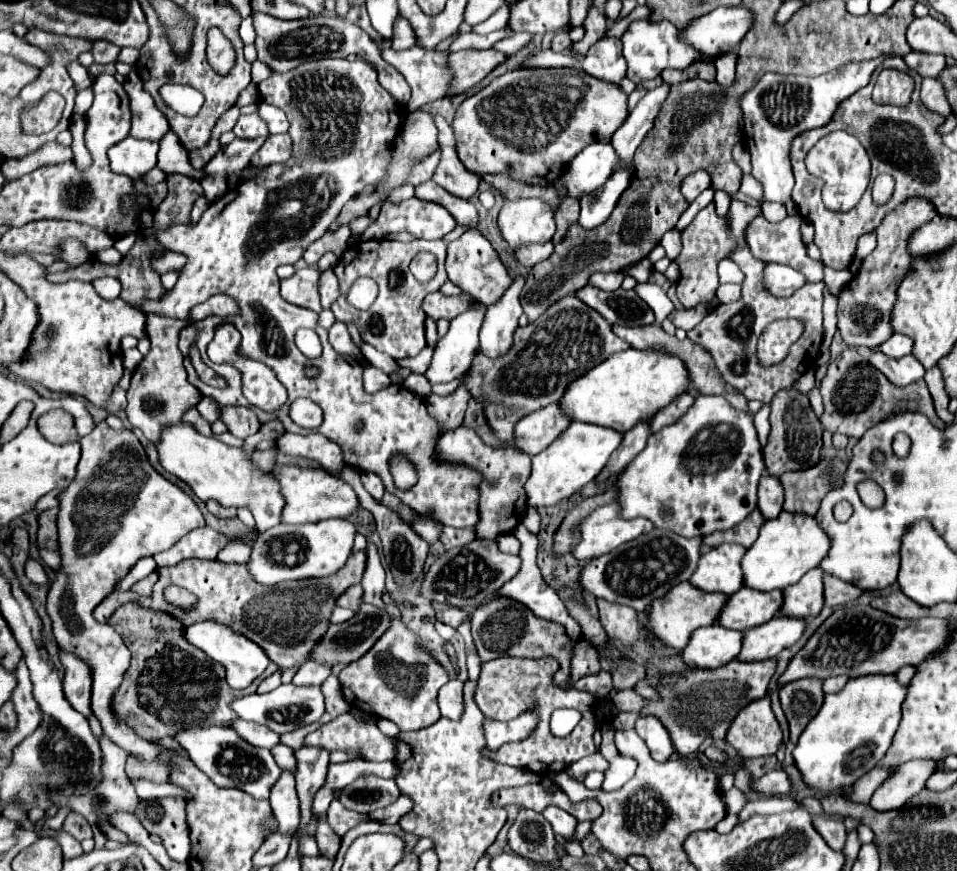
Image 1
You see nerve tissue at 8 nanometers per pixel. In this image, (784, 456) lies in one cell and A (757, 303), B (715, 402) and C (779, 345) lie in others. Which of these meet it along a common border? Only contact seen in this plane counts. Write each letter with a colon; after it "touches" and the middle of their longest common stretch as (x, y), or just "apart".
A: touches (779, 390)
B: touches (763, 460)
C: apart

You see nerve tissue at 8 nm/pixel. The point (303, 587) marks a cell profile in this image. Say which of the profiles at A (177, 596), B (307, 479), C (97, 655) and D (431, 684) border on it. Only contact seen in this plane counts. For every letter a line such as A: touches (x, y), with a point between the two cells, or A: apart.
A: touches (176, 603)
B: apart
C: touches (97, 605)
D: touches (365, 564)

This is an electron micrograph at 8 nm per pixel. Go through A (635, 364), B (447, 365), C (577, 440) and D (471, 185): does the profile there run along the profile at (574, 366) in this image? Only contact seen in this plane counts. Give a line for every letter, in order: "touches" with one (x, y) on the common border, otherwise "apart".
A: touches (591, 369)
B: touches (472, 362)
C: apart
D: apart

